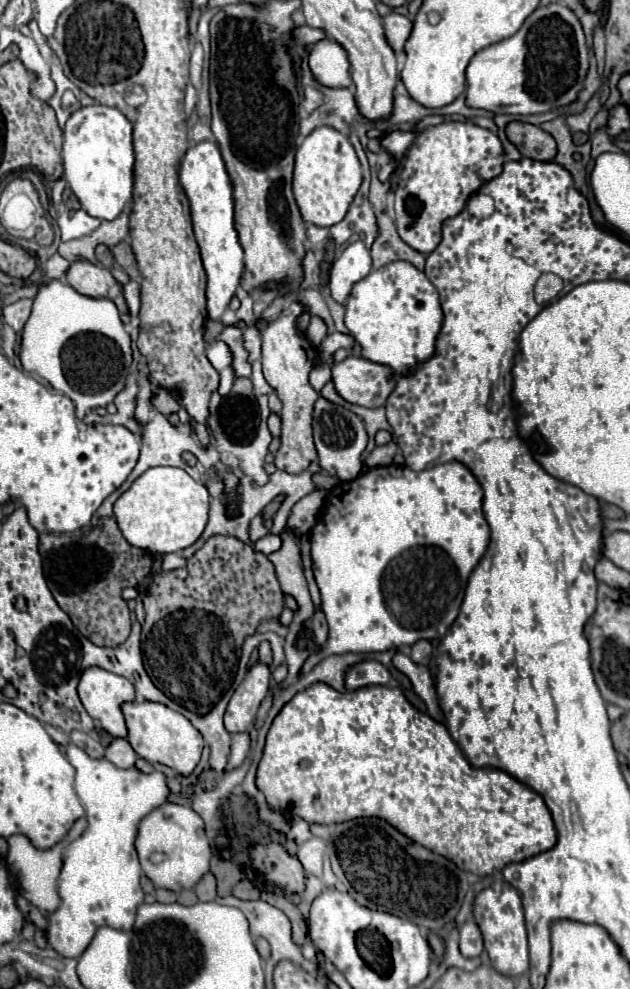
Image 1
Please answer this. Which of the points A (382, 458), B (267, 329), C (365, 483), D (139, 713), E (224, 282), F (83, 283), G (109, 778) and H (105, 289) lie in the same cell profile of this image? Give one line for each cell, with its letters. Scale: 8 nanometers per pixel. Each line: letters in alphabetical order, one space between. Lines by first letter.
A
B
C
D
E
F H
G

